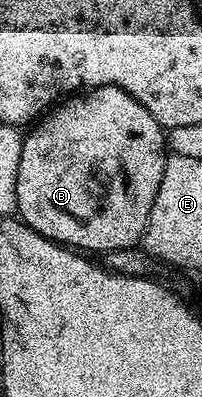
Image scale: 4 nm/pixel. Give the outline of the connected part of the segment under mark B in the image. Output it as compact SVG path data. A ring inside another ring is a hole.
M100 86L96 88L91 88L86 92L71 96L66 100L63 100L60 104L57 104L44 118L40 119L24 137L22 155L20 159L20 167L18 169L17 177L17 214L23 223L28 224L32 229L36 229L41 236L48 237L50 240L56 240L57 243L61 243L63 246L68 246L72 249L83 251L86 253L94 253L90 251L116 251L118 249L126 249L138 242L138 244L143 240L145 236L147 221L150 220L151 207L155 203L156 193L159 191L160 181L163 179L163 169L168 158L168 153L166 150L166 133L162 126L152 117L152 113L148 112L138 101L136 101L129 93L120 89L118 86Z

